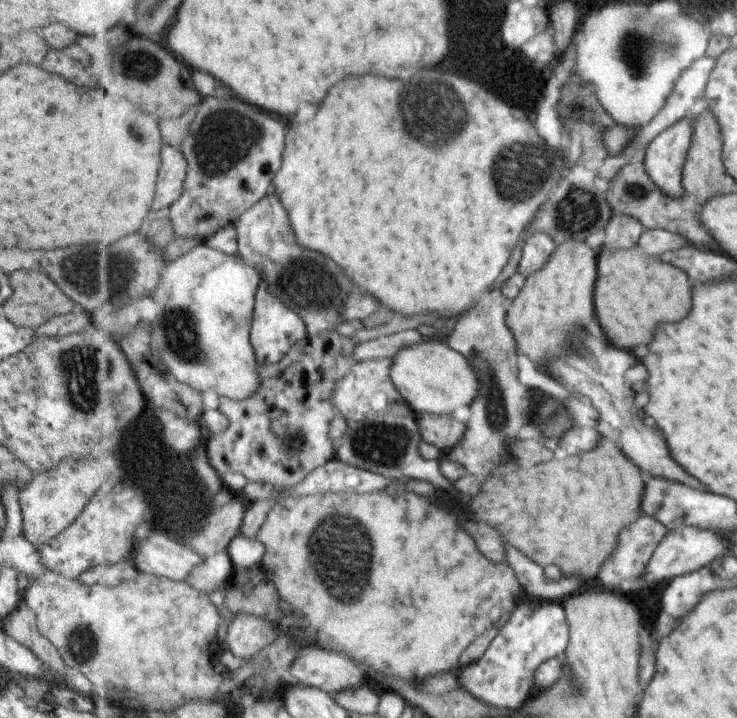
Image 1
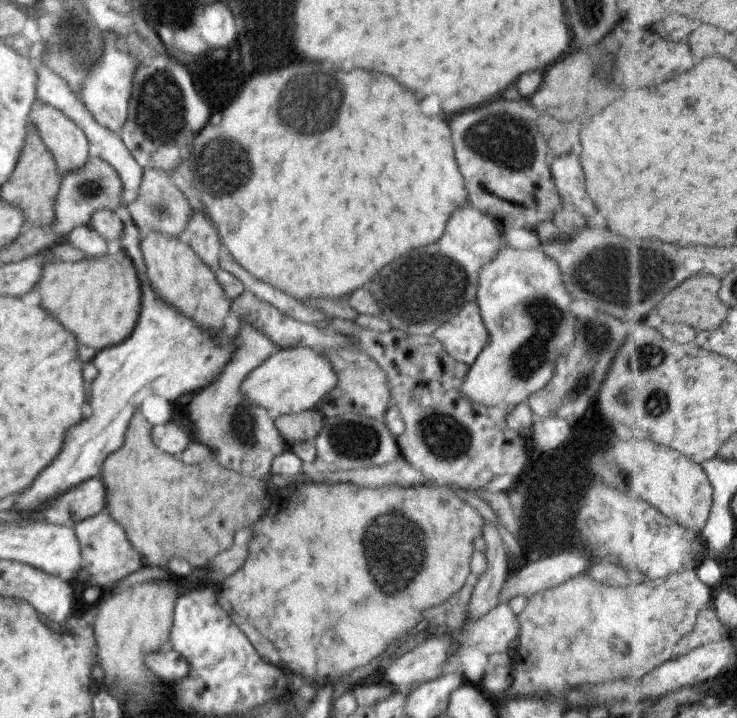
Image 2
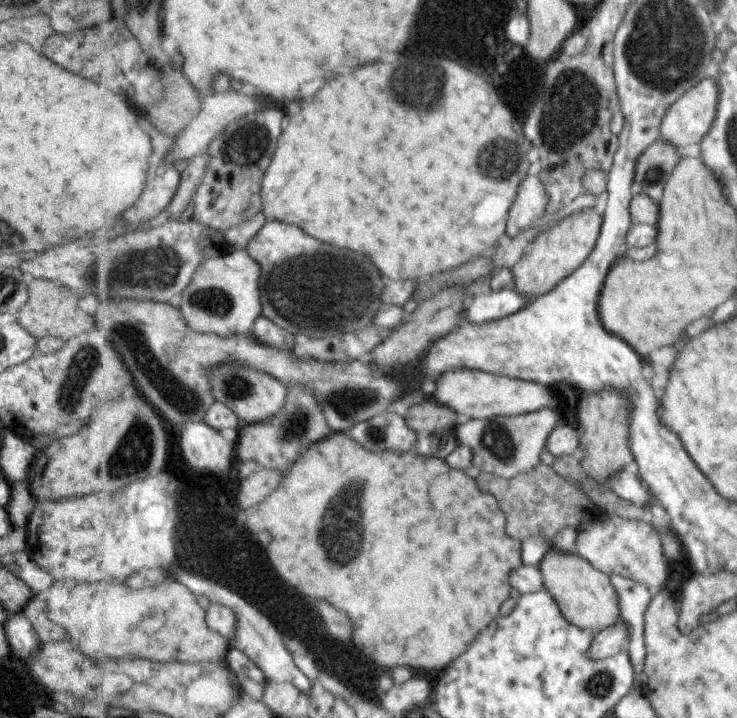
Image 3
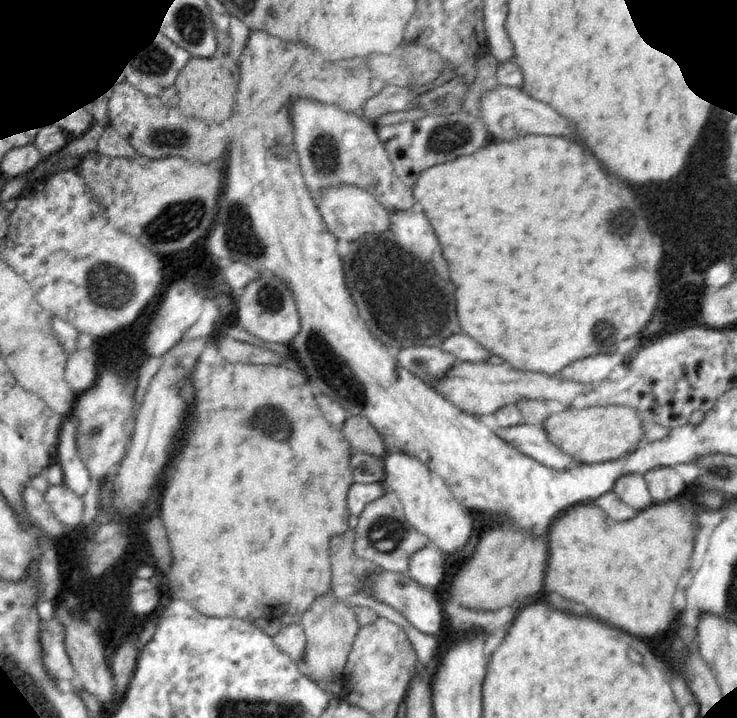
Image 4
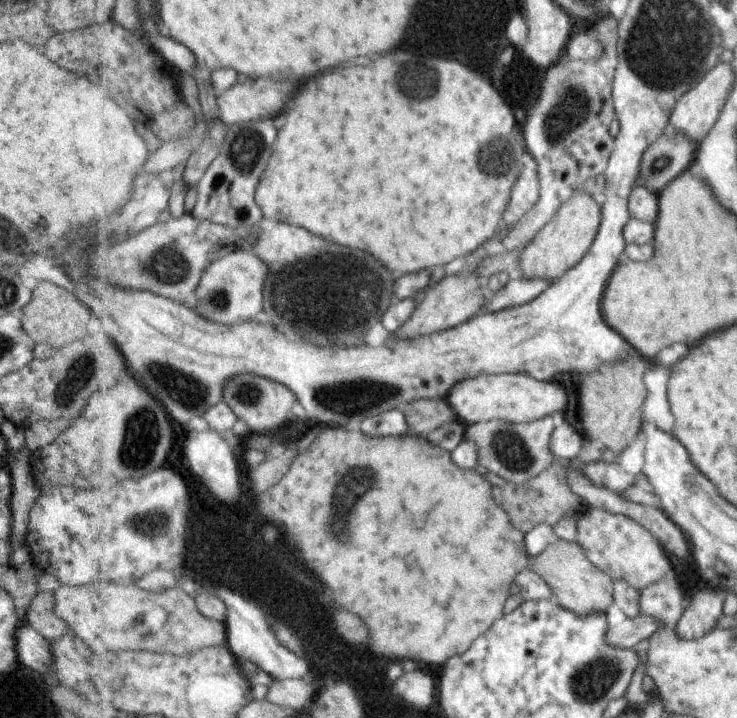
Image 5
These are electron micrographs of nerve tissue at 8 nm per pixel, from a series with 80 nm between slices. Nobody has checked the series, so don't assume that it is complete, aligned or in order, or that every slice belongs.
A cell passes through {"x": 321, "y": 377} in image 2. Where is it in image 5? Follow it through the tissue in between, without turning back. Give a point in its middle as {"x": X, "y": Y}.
{"x": 505, "y": 398}

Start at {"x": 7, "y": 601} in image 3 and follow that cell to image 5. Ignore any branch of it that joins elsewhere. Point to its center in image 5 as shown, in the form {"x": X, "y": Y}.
{"x": 21, "y": 587}

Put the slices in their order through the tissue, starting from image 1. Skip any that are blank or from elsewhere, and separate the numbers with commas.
1, 2, 3, 5, 4

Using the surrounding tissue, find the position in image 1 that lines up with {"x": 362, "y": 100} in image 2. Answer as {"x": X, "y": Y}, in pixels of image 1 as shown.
{"x": 374, "y": 100}

